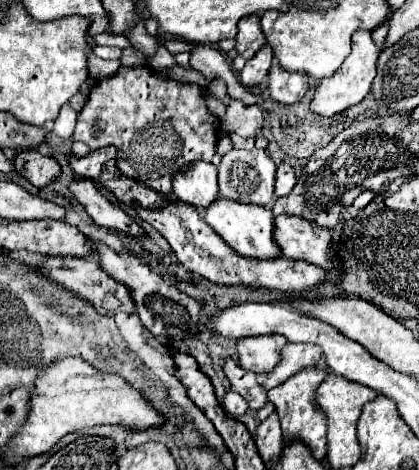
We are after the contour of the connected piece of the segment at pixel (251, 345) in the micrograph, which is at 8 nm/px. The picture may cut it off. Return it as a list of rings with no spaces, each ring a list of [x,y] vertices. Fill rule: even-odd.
[[[280,335],[248,337],[238,341],[238,361],[254,373],[268,373],[280,361],[280,351],[288,341]]]

